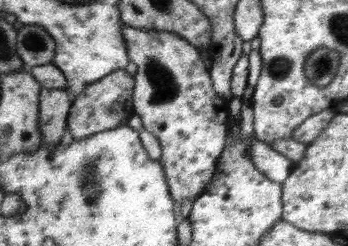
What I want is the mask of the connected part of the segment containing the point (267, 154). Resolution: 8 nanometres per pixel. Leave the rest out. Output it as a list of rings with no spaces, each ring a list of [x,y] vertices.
[[[253,139],[250,143],[248,154],[261,173],[264,173],[271,181],[282,183],[293,168],[294,163],[290,159],[257,139]]]

